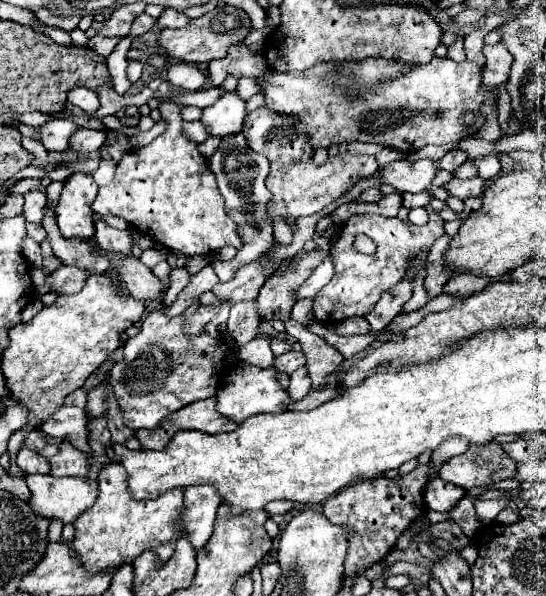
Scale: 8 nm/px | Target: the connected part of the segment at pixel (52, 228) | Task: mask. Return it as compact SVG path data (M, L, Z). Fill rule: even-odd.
M45 209L45 217L41 221L41 225L45 227L53 253L61 259L63 265L67 267L79 267L83 271L89 273L107 273L107 261L99 261L99 257L91 257L91 253L87 253L87 249L91 249L91 241L75 241L75 239L63 239L55 219L51 217L51 213Z

